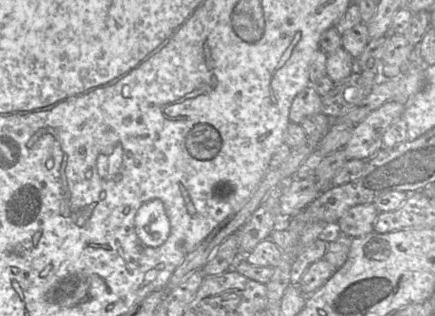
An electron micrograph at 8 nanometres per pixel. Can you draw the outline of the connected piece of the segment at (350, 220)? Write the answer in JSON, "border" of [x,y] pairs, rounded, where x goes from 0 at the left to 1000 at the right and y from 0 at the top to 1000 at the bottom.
{"border":[[[857,642],[818,649],[777,696],[768,725],[802,753],[844,744],[857,734],[869,674]]]}

